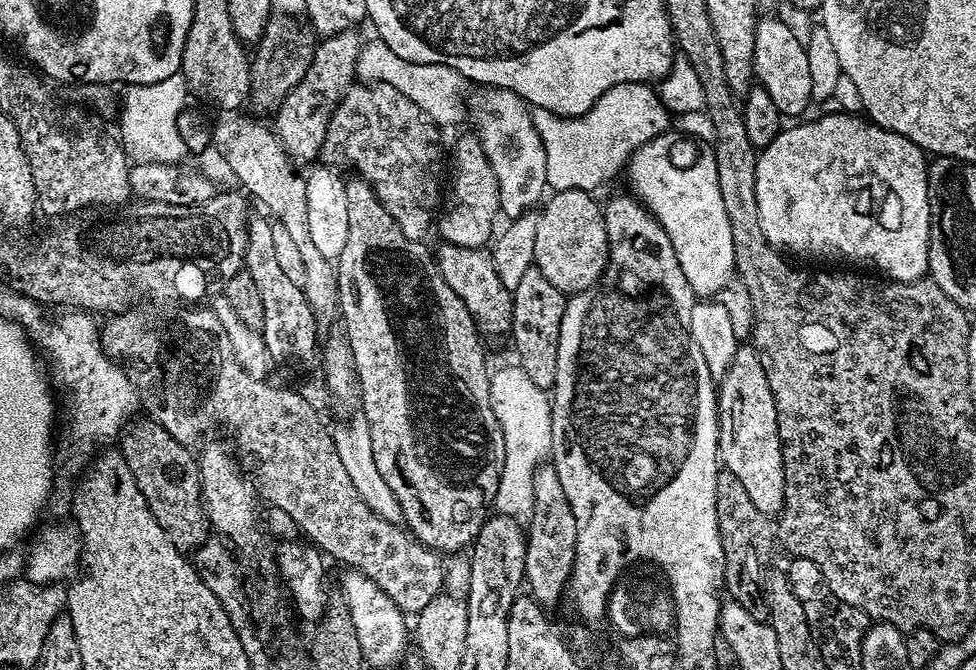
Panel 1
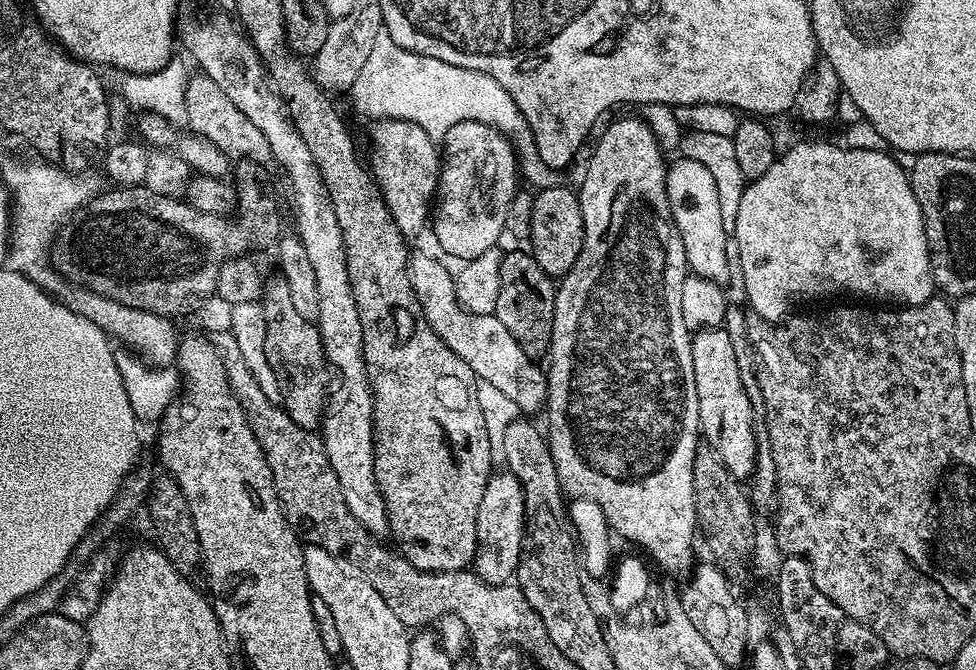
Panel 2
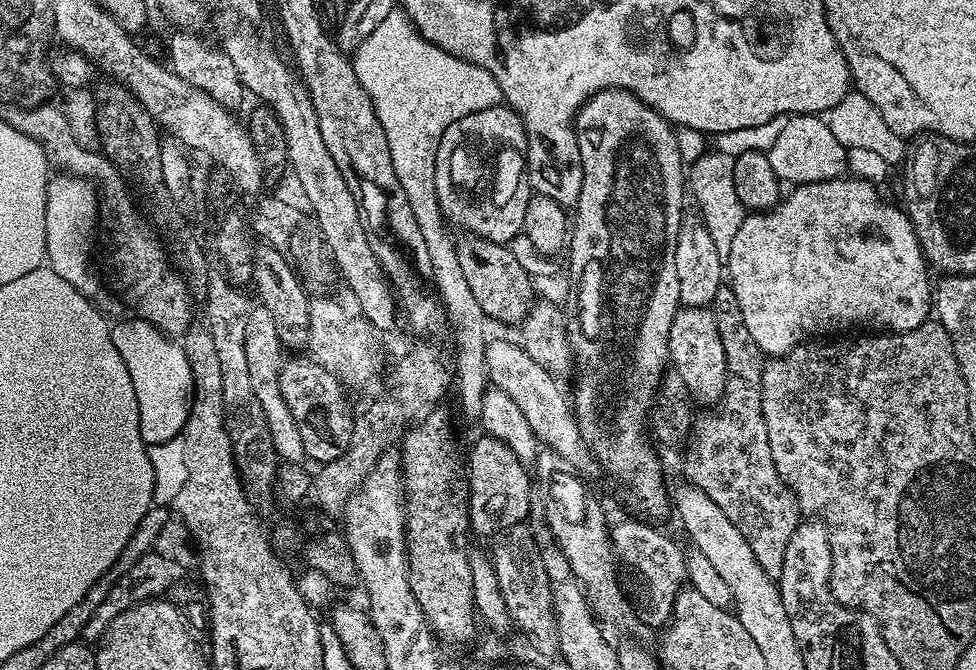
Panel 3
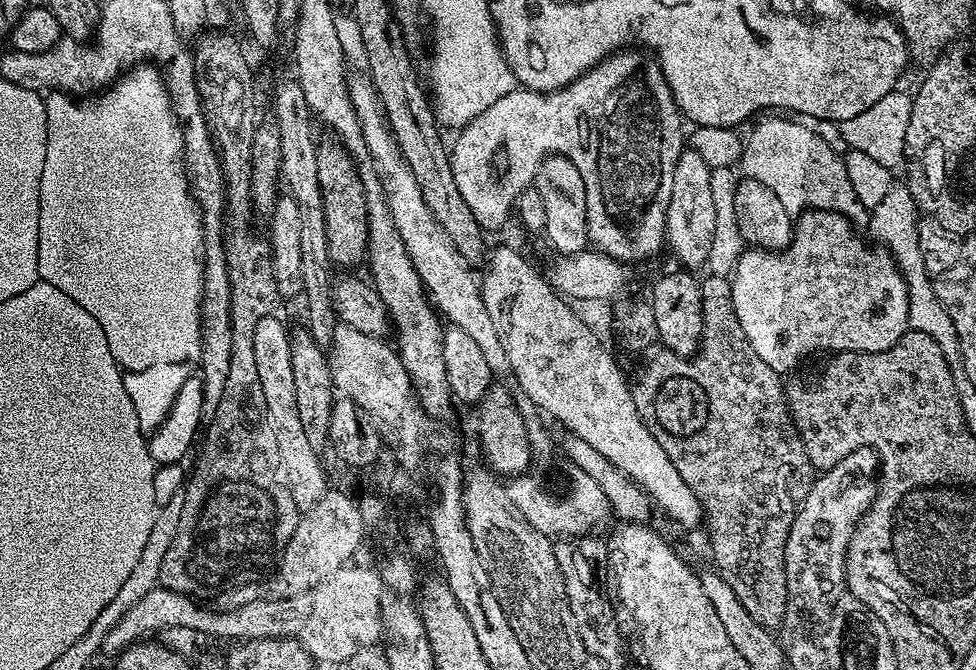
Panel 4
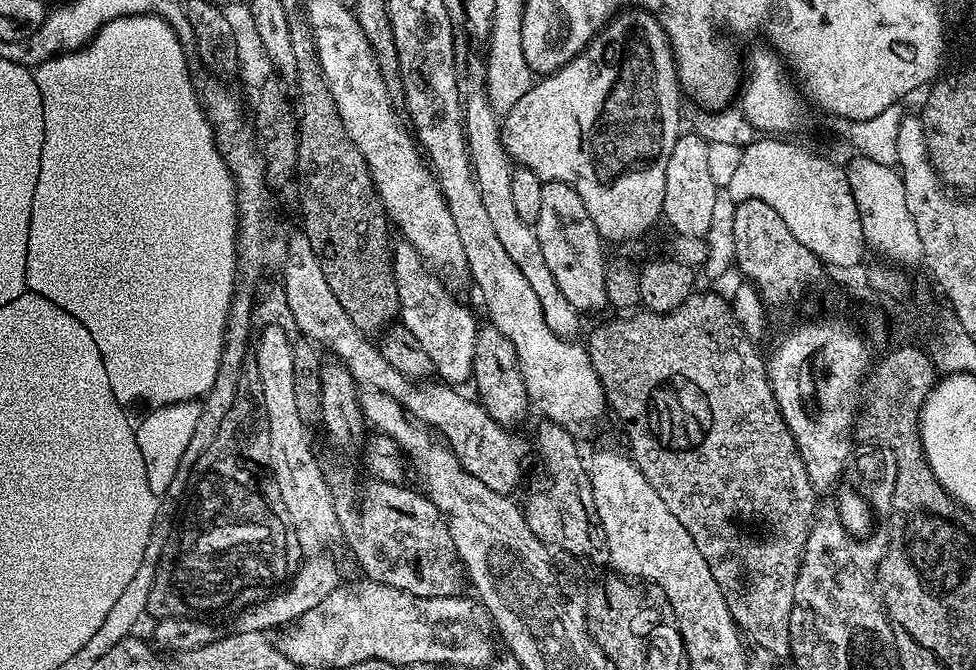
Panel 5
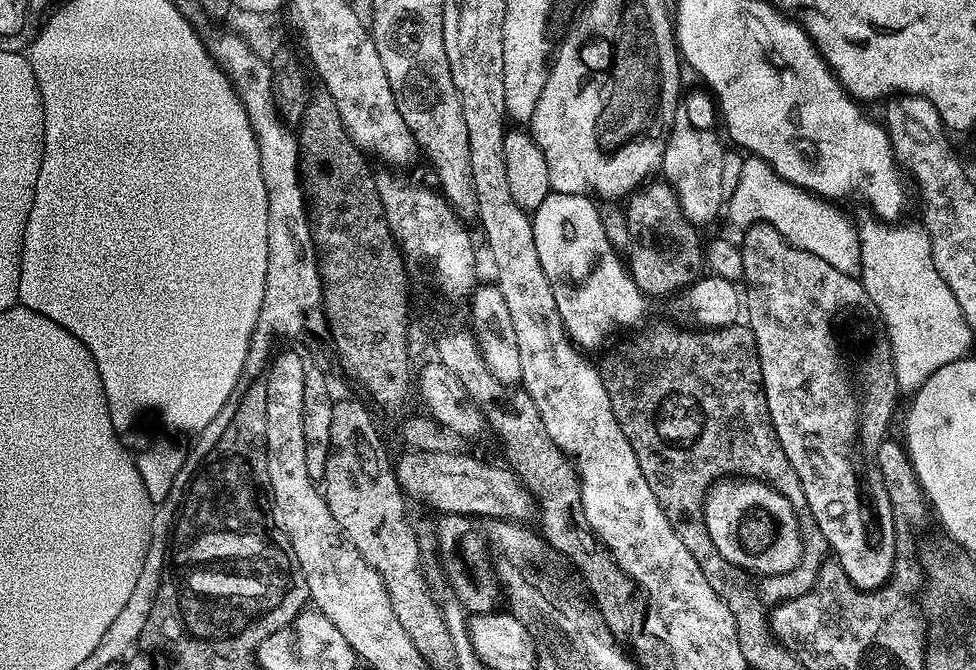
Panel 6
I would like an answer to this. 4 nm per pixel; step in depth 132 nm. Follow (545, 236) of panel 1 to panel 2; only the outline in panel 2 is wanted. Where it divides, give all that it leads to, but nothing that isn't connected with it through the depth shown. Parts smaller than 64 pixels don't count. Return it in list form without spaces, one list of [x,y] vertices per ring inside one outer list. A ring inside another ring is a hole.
[[[562,184],[552,185],[541,189],[533,197],[532,207],[528,213],[531,222],[528,244],[533,258],[548,276],[562,278],[577,260],[584,241],[584,223],[579,195]]]

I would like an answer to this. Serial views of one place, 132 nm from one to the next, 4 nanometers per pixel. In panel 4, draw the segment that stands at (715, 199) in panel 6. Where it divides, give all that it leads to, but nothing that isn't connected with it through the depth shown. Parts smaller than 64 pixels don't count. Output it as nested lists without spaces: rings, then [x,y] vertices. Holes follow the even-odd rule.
[[[691,150],[680,153],[678,166],[674,168],[674,190],[670,194],[670,206],[666,210],[667,247],[681,260],[683,267],[688,270],[703,269],[708,263],[711,242],[714,241],[714,205],[713,192],[710,190],[712,169],[698,158]]]

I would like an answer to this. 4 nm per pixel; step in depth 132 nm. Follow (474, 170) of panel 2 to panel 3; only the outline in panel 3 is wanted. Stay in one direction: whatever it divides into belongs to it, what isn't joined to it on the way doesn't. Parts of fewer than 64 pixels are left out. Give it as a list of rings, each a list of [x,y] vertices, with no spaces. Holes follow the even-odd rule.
[[[498,103],[494,105],[494,107],[487,108],[486,110],[478,110],[474,114],[466,114],[466,118],[462,118],[458,122],[454,122],[450,126],[446,126],[446,130],[442,134],[442,142],[440,143],[440,145],[438,146],[438,150],[436,151],[436,169],[434,170],[434,186],[438,190],[438,202],[440,203],[440,209],[442,210],[442,214],[444,215],[445,221],[447,221],[447,223],[452,226],[455,226],[455,224],[457,224],[458,227],[464,228],[460,230],[467,230],[473,236],[481,236],[482,239],[489,240],[490,242],[498,242],[499,244],[508,244],[511,241],[511,239],[513,239],[515,236],[518,235],[518,233],[521,233],[523,231],[524,227],[523,220],[525,218],[528,201],[532,195],[531,184],[527,176],[527,156],[528,156],[528,138],[524,133],[524,124],[523,122],[520,121],[520,115],[518,115],[516,111],[513,110],[513,108],[509,108],[505,106],[503,103]]]

